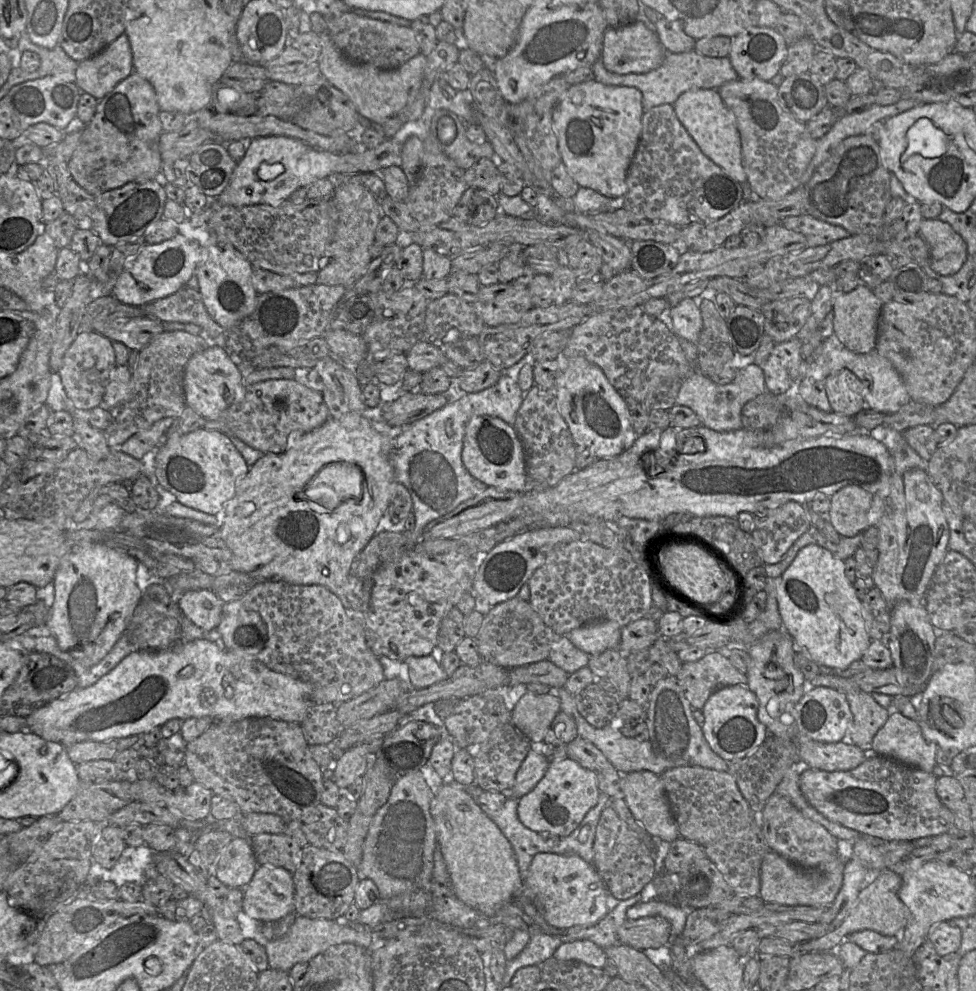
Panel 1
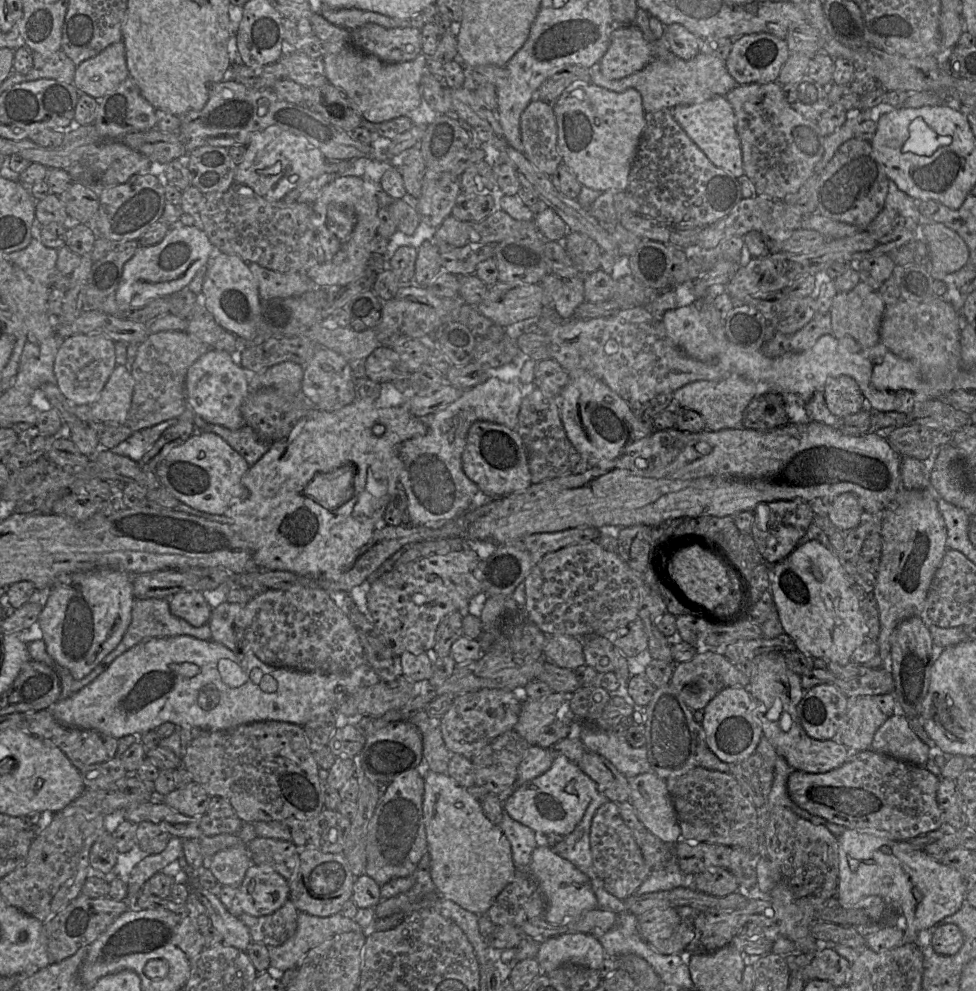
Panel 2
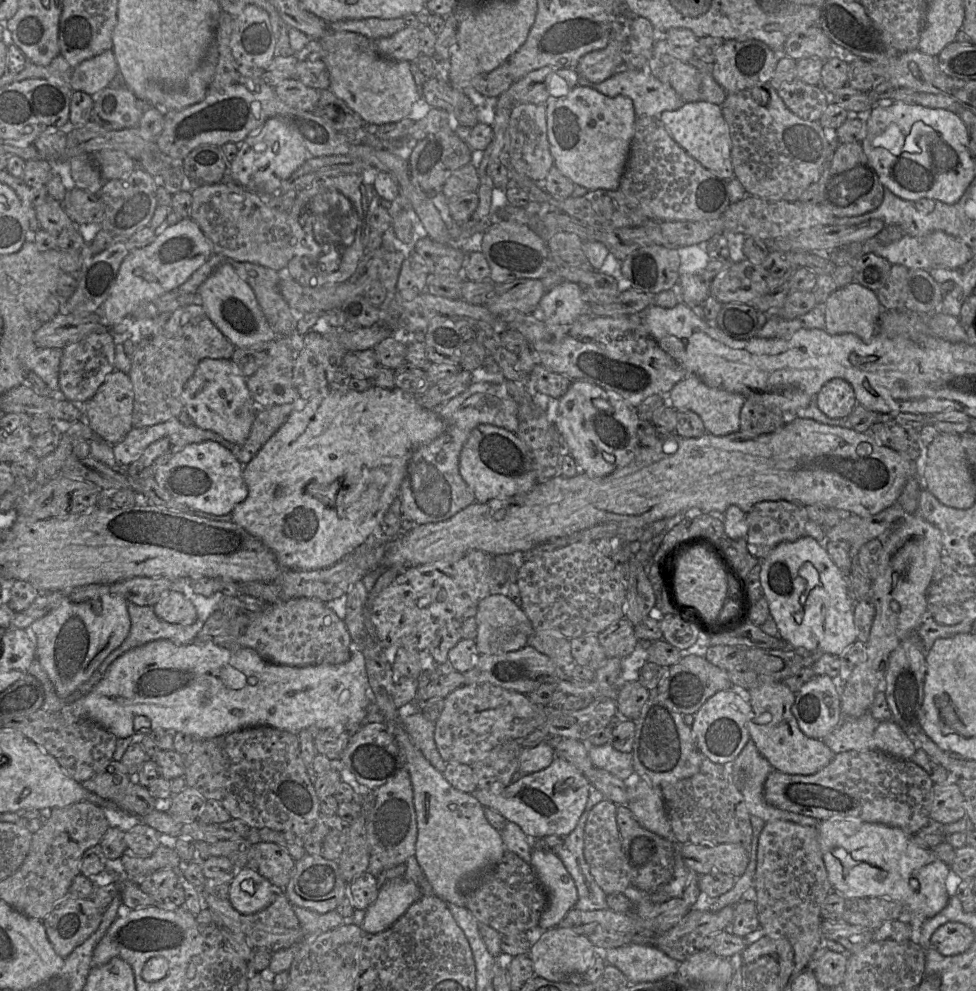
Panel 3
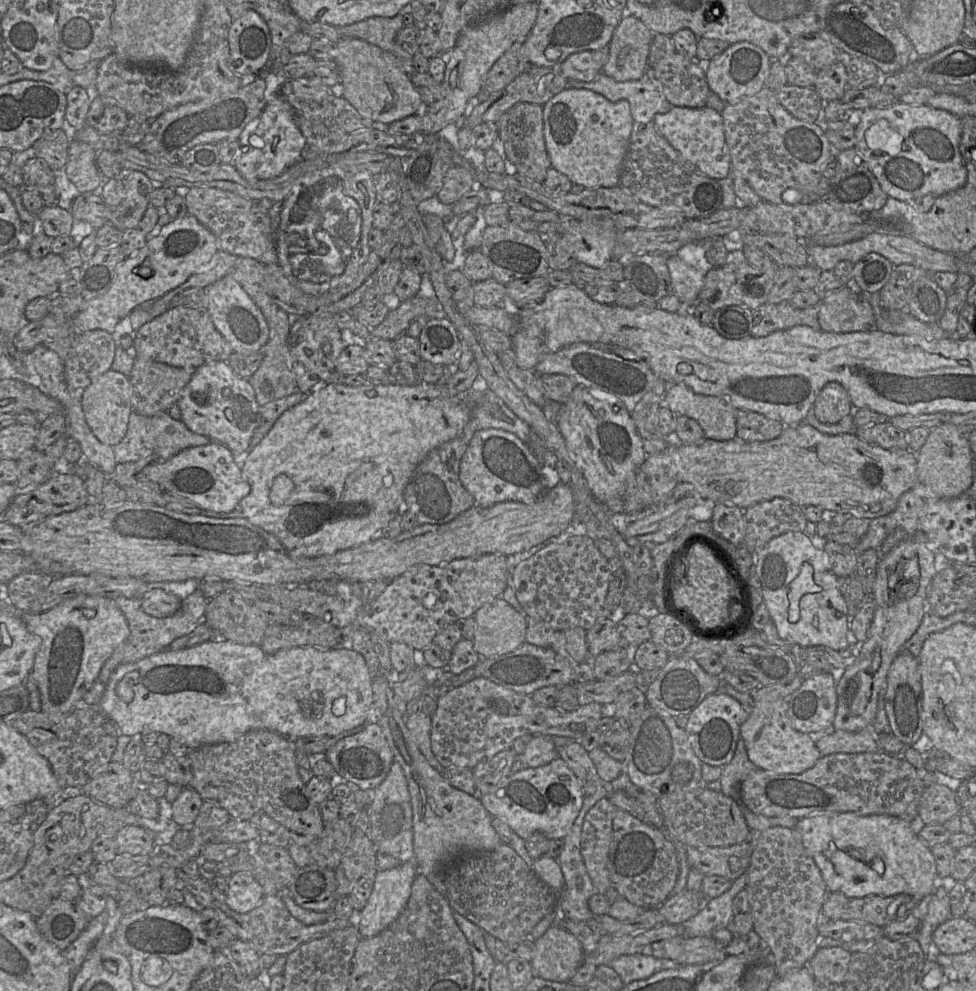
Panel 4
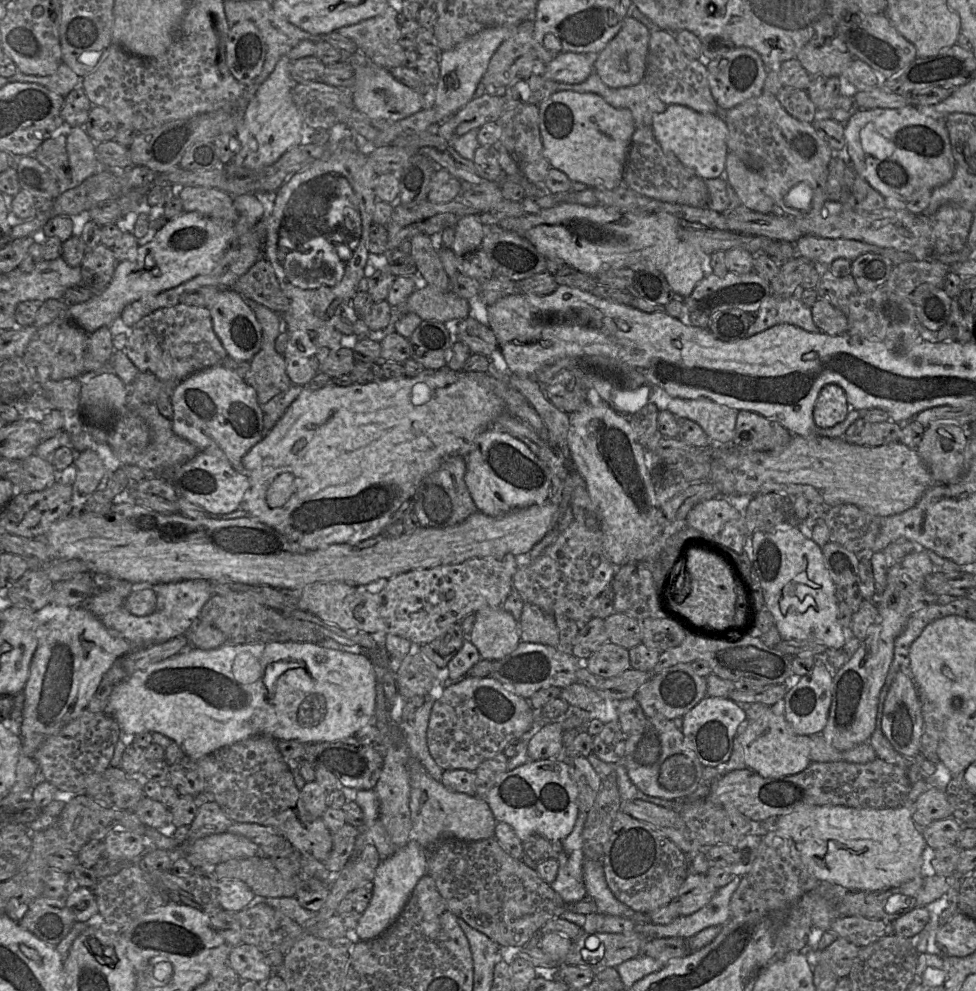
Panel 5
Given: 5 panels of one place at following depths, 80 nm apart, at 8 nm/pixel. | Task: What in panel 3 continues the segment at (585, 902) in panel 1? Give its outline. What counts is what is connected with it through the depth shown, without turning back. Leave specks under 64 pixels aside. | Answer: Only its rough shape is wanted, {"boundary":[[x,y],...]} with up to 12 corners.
{"boundary":[[532,850],[530,864],[548,896],[538,928],[559,926],[577,902],[562,860]]}

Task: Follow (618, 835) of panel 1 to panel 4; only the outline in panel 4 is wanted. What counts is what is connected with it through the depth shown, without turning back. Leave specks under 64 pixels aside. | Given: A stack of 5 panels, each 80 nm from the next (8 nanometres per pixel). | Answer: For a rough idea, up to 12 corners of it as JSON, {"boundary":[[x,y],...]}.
{"boundary":[[616,809],[588,811],[581,853],[598,893],[612,887],[608,855]]}

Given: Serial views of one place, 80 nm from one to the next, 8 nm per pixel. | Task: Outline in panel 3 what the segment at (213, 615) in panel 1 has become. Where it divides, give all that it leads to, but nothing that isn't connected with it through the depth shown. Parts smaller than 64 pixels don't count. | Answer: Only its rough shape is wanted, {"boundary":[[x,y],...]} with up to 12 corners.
{"boundary":[[170,591],[154,606],[169,622],[193,624],[197,611],[182,593]]}

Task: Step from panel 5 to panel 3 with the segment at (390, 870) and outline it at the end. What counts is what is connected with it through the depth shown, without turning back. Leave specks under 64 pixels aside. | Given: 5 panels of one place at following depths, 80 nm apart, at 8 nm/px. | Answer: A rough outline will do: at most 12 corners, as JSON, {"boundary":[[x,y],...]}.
{"boundary":[[394,878],[366,908],[364,933],[390,928],[421,895],[419,886]]}

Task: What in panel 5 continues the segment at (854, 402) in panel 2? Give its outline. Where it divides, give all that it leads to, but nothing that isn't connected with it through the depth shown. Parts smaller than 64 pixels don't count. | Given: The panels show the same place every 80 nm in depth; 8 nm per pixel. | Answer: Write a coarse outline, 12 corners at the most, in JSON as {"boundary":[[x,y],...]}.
{"boundary":[[822,388],[812,417],[818,428],[841,423],[849,412],[843,389]]}

